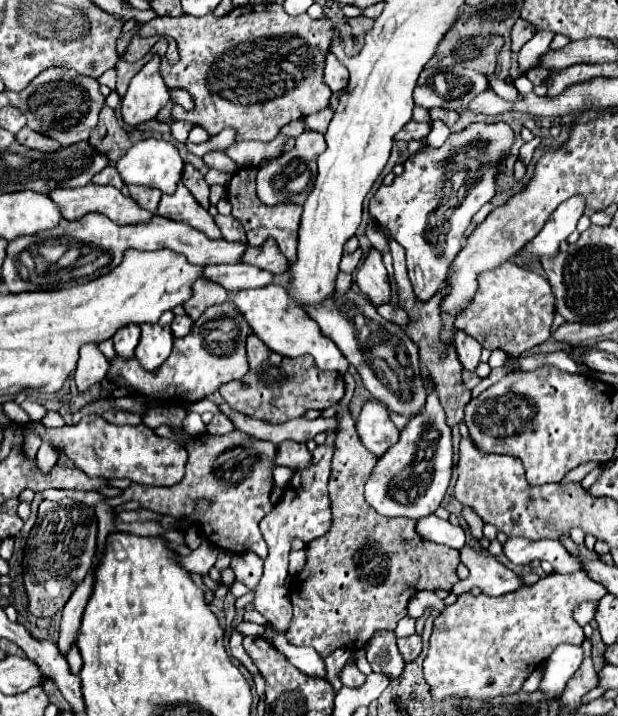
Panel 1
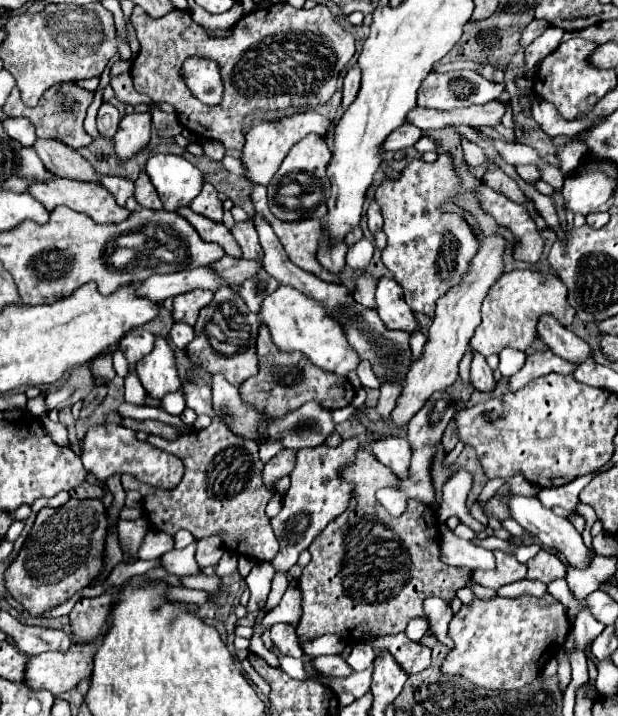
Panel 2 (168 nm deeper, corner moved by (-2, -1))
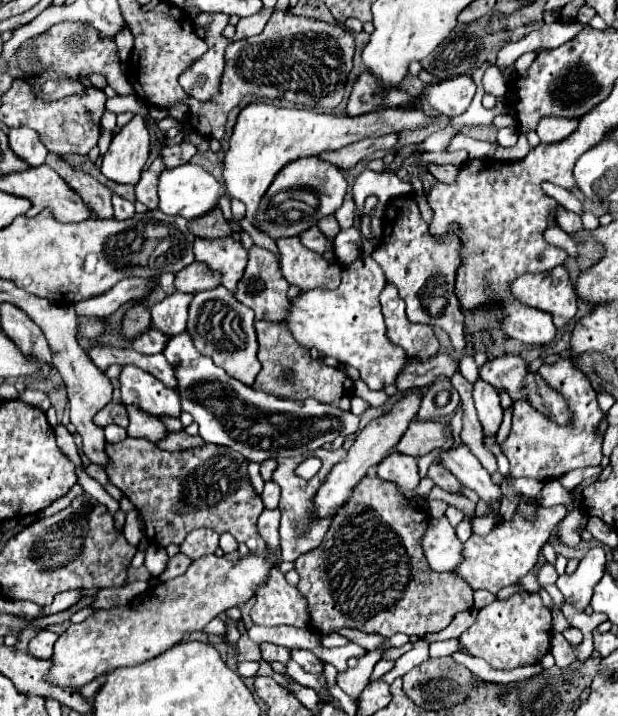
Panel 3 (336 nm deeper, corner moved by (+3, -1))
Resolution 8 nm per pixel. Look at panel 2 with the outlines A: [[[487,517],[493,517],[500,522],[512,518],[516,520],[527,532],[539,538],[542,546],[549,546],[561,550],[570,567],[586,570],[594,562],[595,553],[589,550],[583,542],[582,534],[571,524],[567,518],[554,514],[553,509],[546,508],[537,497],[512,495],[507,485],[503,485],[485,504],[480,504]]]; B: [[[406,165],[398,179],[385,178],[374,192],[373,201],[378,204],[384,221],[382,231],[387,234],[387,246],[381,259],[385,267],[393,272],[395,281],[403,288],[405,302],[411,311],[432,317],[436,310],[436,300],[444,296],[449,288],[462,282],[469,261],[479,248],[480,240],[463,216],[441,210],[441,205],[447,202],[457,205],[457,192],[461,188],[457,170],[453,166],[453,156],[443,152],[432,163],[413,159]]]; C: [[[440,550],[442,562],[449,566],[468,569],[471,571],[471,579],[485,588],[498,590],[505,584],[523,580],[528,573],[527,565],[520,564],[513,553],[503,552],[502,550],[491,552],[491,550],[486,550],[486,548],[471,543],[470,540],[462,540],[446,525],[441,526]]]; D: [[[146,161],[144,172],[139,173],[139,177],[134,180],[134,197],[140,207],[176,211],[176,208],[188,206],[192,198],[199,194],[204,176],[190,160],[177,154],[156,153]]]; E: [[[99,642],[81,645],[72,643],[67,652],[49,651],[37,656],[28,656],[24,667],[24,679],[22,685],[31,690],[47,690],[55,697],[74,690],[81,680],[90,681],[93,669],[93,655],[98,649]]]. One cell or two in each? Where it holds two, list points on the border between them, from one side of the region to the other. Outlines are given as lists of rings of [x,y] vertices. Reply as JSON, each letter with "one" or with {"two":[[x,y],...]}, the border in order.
{"A":{"two":[[498,490],[507,498],[511,517]]},"B":"one","C":{"two":[[493,551],[495,566],[492,569],[483,570],[477,568],[471,572]]},"D":{"two":[[143,173],[147,176],[164,208]]},"E":"one"}

